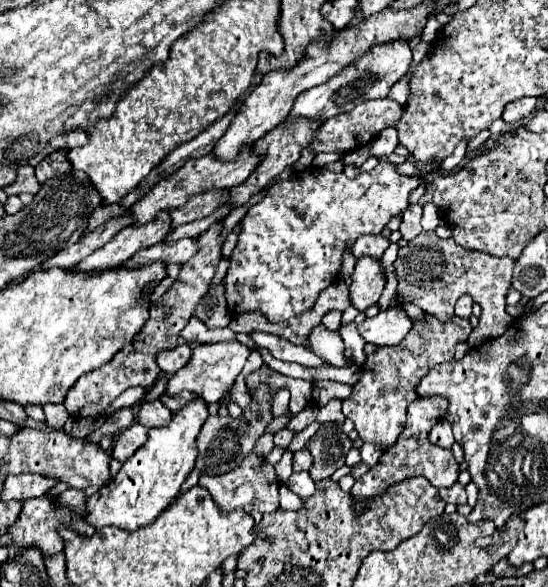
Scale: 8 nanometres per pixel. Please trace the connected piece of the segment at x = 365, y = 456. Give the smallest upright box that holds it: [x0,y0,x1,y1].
[360,443,384,467]

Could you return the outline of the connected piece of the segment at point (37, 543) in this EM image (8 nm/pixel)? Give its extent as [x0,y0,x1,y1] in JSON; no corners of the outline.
[8,493,72,557]

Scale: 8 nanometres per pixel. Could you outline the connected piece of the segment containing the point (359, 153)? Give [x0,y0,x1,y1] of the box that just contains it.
[342,145,370,167]

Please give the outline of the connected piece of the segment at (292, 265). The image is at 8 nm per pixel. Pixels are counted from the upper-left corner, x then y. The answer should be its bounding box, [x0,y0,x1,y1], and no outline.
[226,161,420,323]

